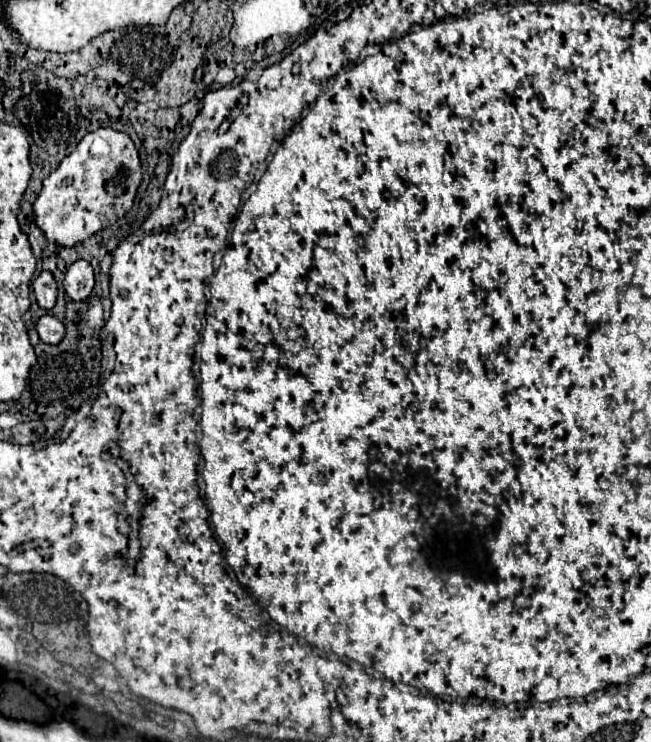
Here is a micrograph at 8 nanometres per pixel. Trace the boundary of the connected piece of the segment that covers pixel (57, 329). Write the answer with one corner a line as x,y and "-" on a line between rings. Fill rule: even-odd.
43,315
35,323
35,329
39,333
39,339
43,343
47,343
47,345
57,345
63,339
63,335
65,335
65,327
55,315

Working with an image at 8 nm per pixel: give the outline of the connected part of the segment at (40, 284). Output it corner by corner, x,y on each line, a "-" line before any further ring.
43,271
35,283
33,283
33,293
37,299
37,305
45,311
49,311
55,305
55,297
57,297
57,283
53,279
53,275
49,271

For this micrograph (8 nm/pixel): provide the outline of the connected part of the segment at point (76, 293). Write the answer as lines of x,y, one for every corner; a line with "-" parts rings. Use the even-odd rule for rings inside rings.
83,259
75,261
67,269
65,279
63,279
63,289
71,301
85,301
91,295
93,285
95,285
93,267

